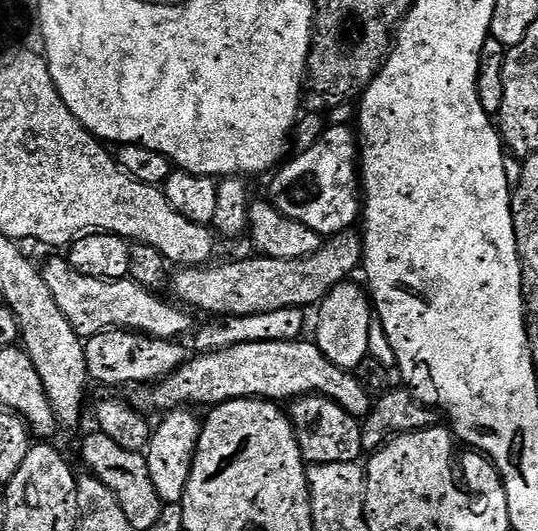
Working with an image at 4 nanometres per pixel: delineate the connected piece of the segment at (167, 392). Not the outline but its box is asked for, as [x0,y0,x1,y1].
[130,340,374,419]

